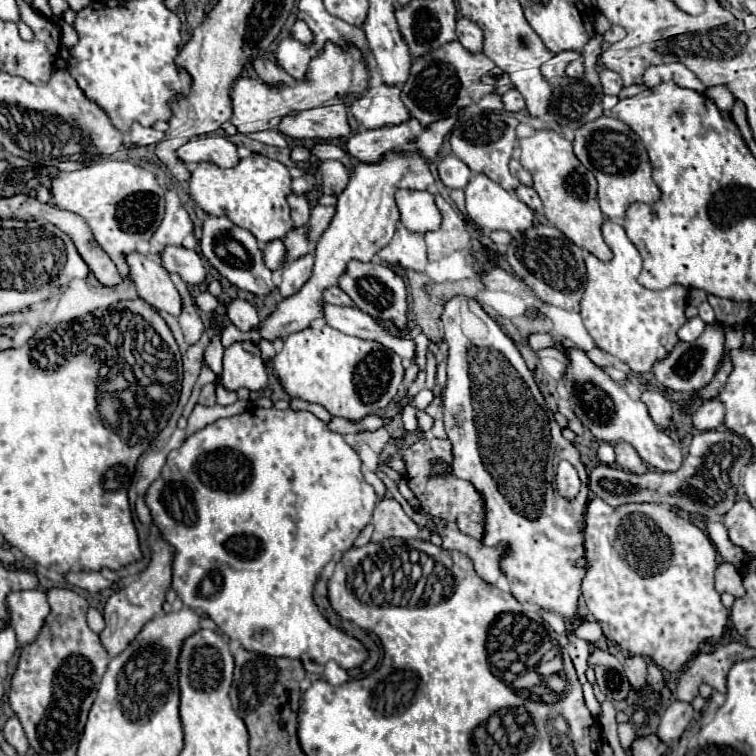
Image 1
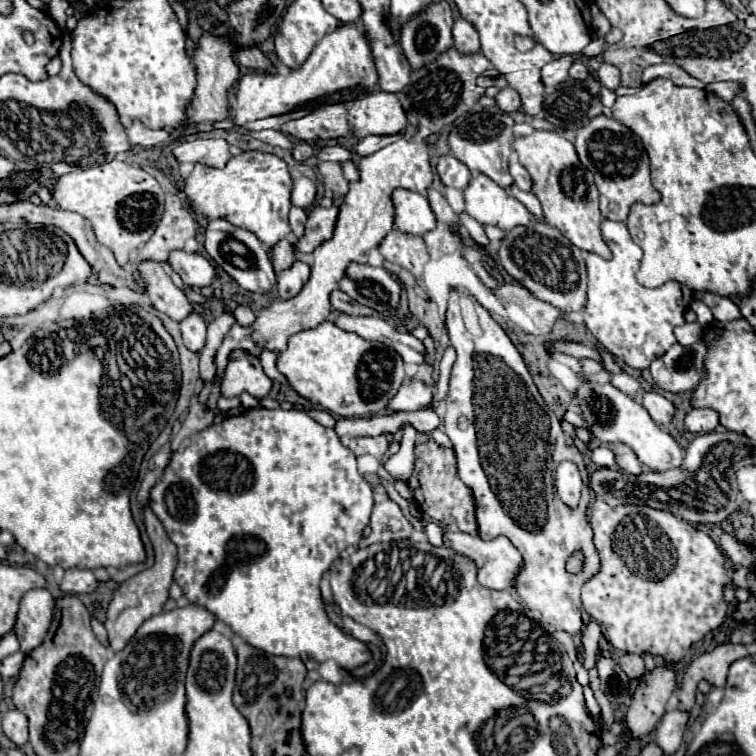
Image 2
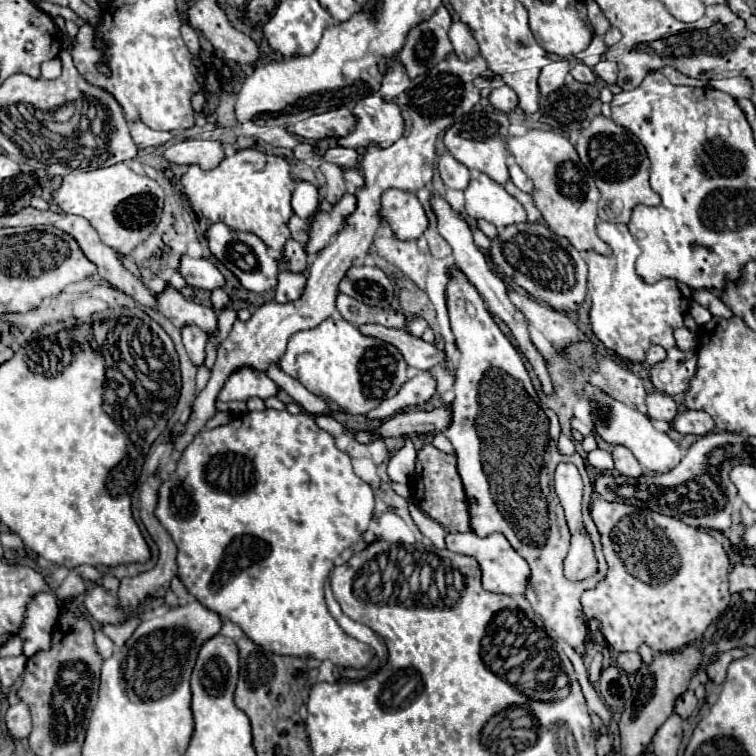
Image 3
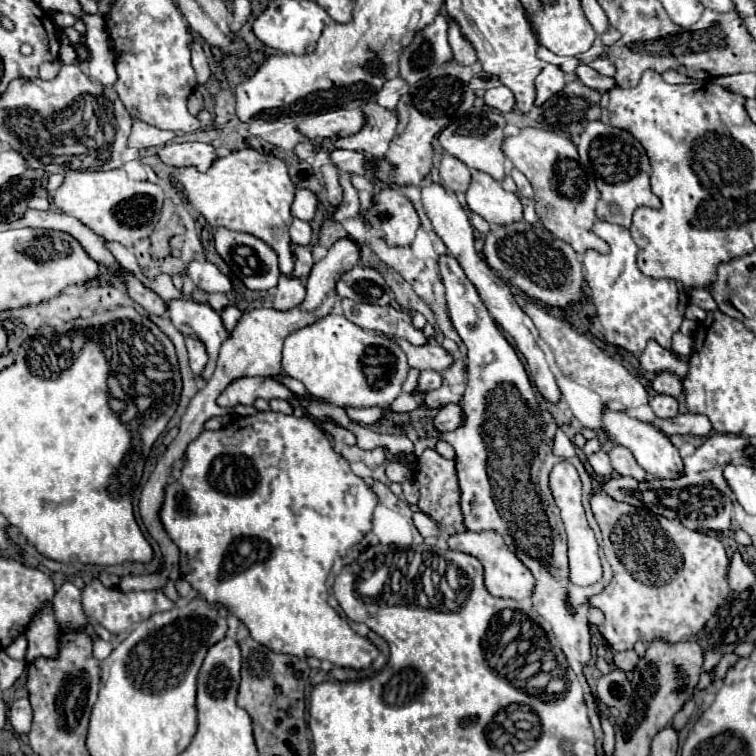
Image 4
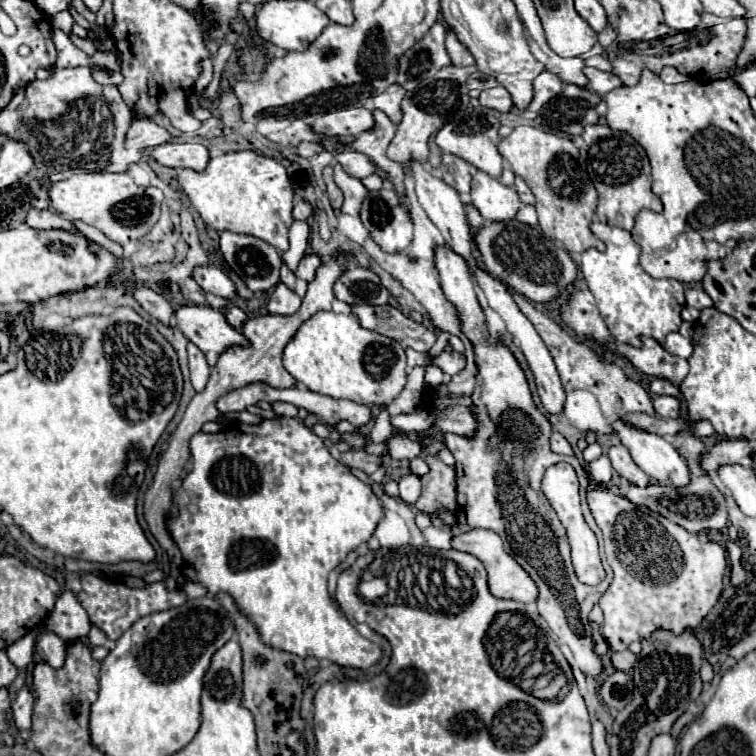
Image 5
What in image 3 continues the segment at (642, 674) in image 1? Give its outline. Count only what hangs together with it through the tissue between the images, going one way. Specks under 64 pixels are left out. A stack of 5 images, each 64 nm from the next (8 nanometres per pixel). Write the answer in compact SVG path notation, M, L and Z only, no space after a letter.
M624 652L624 654L616 656L616 666L628 674L634 674L640 668L640 664L642 664L642 660L640 660L638 652Z

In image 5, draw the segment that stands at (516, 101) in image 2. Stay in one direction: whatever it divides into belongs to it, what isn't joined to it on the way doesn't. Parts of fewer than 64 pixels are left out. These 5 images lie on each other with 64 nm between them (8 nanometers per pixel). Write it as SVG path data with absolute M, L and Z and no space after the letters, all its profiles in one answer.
M504 86L482 90L478 100L480 100L480 106L492 108L498 112L508 112L512 108L512 98Z

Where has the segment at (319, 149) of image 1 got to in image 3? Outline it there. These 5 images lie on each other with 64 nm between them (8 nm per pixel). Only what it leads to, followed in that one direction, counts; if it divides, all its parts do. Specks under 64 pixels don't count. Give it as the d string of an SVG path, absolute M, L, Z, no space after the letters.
M330 148L324 158L332 164L338 164L340 168L356 168L358 166L358 152L356 150L348 150L348 148Z

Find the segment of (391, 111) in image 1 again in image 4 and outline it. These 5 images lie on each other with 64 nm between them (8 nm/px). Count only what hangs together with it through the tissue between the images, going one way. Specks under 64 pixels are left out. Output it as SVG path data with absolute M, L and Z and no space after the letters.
M368 102L362 112L368 116L368 124L356 136L340 138L336 148L356 150L376 160L384 160L388 144L396 136L398 116L386 108L380 108L376 102Z

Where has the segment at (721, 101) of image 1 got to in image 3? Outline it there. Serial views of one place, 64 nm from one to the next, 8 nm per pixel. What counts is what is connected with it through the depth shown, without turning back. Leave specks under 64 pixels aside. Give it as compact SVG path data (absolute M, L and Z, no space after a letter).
M734 76L734 78L726 78L726 80L712 80L710 82L712 88L718 88L734 98L750 98L752 96L752 84L746 76Z

